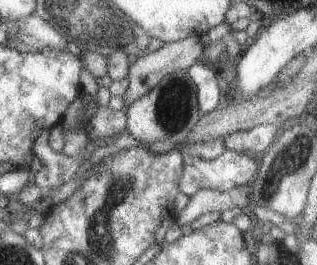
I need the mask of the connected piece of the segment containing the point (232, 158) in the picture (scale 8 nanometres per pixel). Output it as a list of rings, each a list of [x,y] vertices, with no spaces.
[[[225,149],[214,159],[205,160],[181,151],[183,164],[177,180],[180,192],[188,197],[202,189],[229,192],[251,182],[257,170],[257,159],[245,153]]]

